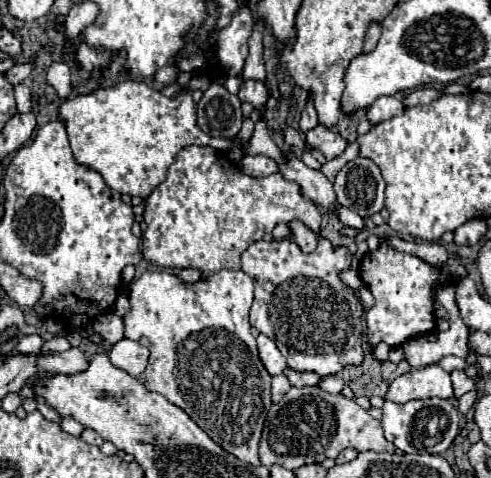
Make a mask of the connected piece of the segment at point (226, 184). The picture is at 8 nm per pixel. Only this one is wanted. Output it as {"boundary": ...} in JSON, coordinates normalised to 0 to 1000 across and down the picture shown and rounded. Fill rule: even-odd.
{"boundary":[[[391,303],[371,312],[358,337],[346,345],[338,374],[314,391],[310,404],[289,416],[289,425],[293,462],[301,471],[289,492],[293,542],[322,559],[399,559],[415,579],[428,579],[444,563],[489,563],[489,533],[505,521],[505,513],[530,504],[542,487],[554,487],[566,467],[611,458],[631,483],[644,492],[652,487],[652,441],[644,425],[611,404],[607,387],[582,379],[570,362],[534,374],[497,366],[456,320],[444,320],[428,308]]]}

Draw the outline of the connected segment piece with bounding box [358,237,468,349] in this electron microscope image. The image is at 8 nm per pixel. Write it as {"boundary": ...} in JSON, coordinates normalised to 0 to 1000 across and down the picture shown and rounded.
{"boundary":[[[786,496],[774,500],[774,517],[766,525],[754,525],[733,546],[733,584],[762,617],[762,642],[745,655],[745,680],[749,680],[749,718],[758,730],[774,713],[782,713],[790,726],[815,726],[831,709],[843,709],[851,701],[872,701],[888,688],[888,659],[884,659],[884,613],[896,596],[925,596],[941,588],[953,575],[953,563],[937,546],[929,529],[912,529],[912,542],[900,550],[900,559],[876,554],[859,546],[847,533],[815,529],[807,525]]]}

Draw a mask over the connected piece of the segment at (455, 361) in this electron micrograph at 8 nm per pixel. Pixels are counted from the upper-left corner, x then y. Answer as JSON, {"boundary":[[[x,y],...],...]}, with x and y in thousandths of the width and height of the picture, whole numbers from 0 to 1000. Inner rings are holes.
{"boundary":[[[925,743],[904,747],[904,751],[896,755],[896,764],[900,764],[900,772],[908,772],[908,776],[925,776],[925,772],[949,772],[949,768],[953,768],[953,759],[949,759],[945,751],[925,747]]]}

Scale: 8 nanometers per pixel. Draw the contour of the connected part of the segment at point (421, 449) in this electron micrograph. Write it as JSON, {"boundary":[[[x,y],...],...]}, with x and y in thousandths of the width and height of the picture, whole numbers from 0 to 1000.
{"boundary":[[[868,835],[868,839],[831,839],[823,847],[786,839],[778,851],[782,868],[778,868],[778,893],[782,893],[782,910],[794,927],[802,927],[815,944],[823,948],[876,948],[876,952],[896,952],[904,948],[925,914],[933,910],[937,893],[937,864],[929,856],[929,847],[921,839],[908,835]]]}

